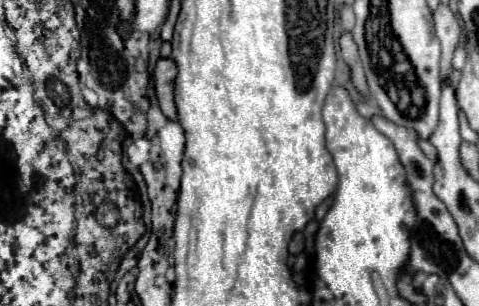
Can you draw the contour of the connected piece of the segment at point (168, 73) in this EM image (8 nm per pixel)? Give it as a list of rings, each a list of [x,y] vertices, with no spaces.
[[[159,59],[153,71],[155,77],[155,93],[159,99],[159,107],[171,121],[177,121],[177,109],[173,101],[173,81],[177,77],[177,67],[171,59]]]

